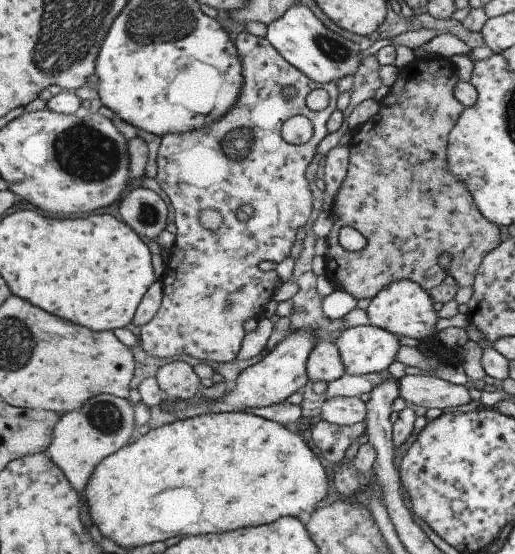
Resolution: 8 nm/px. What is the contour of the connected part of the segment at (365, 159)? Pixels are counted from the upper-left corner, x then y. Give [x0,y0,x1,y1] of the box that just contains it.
[323,56,499,300]

